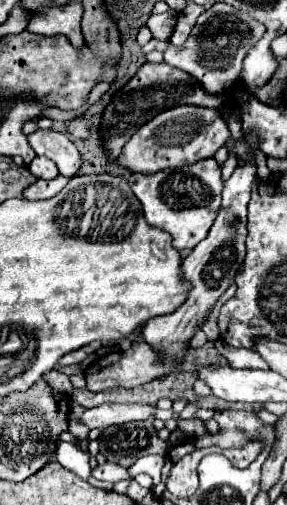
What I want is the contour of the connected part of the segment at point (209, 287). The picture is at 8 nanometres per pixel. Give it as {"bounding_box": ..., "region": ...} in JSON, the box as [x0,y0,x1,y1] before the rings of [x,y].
{"bounding_box":[143,154,257,356],"region":[[[251,154],[249,160],[241,160],[231,178],[225,182],[223,188],[223,204],[217,214],[215,224],[211,226],[205,240],[201,240],[191,254],[183,260],[183,276],[193,284],[193,290],[189,292],[189,298],[183,306],[179,306],[175,312],[157,316],[149,320],[143,326],[143,338],[147,344],[151,344],[157,352],[165,356],[181,356],[187,346],[187,340],[195,334],[199,328],[199,322],[205,318],[205,314],[213,308],[213,304],[219,300],[219,296],[233,284],[235,270],[245,258],[245,238],[247,238],[247,202],[251,198],[251,182],[257,178],[257,164],[255,156]]]}

